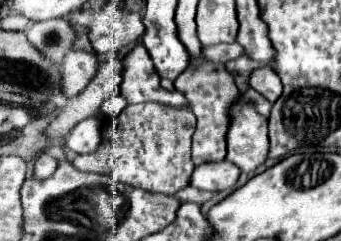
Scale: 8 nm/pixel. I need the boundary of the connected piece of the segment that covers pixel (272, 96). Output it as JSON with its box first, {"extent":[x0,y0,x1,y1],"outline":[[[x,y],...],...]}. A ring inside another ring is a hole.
{"extent":[249,66,283,102],"outline":[[[261,66],[261,68],[253,70],[253,74],[249,78],[249,86],[255,88],[259,94],[263,94],[271,102],[275,102],[283,90],[279,76],[275,74],[275,70],[271,66]]]}

